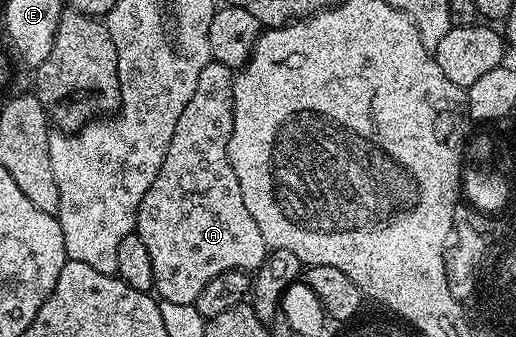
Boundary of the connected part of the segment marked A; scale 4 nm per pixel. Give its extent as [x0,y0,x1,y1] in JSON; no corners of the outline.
[135,60,267,304]

